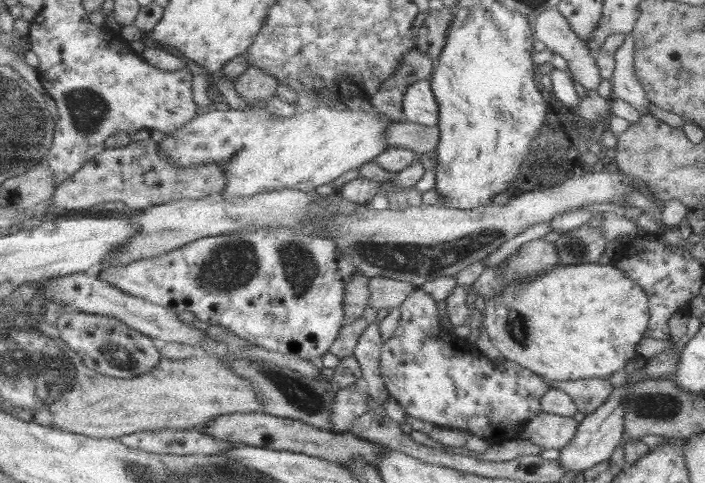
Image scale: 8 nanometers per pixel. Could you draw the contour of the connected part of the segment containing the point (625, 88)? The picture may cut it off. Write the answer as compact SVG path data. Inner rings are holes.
M628 32L624 44L615 52L615 67L610 82L618 98L631 104L641 114L651 115L649 106L652 104L634 72L633 54L636 53L634 37Z

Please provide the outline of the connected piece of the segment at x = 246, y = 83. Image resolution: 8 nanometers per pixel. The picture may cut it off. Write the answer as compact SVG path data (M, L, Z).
M251 66L238 78L237 89L251 105L255 105L258 100L270 102L277 95L280 83L278 78L267 70Z

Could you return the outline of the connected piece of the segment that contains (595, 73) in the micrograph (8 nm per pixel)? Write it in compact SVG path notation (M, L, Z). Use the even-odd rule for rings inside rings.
M555 8L540 14L536 20L536 38L567 60L573 78L584 88L588 91L598 88L601 76L595 58L564 13Z

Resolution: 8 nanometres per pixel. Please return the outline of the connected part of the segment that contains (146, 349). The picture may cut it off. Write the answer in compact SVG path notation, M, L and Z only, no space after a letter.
M64 312L56 324L60 338L81 354L89 367L104 374L116 378L136 378L154 371L163 361L160 343L111 315Z

